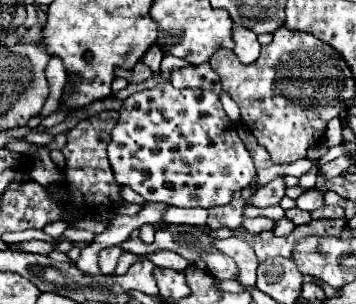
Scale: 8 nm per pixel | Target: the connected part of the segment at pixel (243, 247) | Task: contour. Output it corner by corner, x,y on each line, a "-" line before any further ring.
228,238
228,240
214,240
212,246
234,258
236,264
240,264
240,274
238,280
242,280
242,288
252,288
256,284
256,268
258,268
258,258
252,250
252,246
240,238

